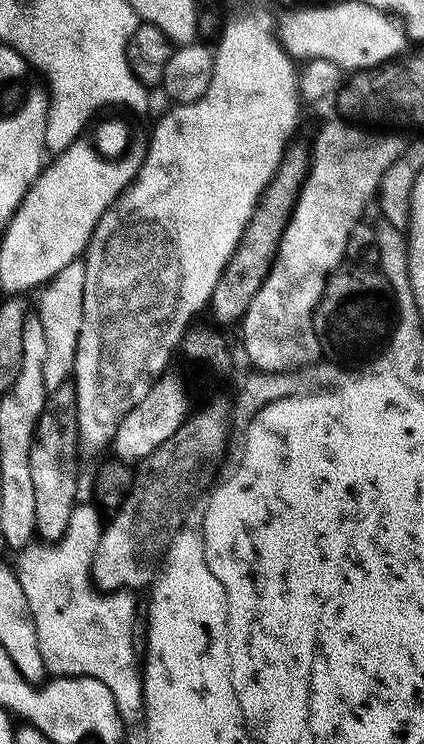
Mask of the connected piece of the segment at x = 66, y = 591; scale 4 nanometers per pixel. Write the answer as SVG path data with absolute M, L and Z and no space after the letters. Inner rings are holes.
M77 503L66 534L55 542L33 542L19 549L14 571L30 606L45 669L56 676L93 676L103 680L105 656L128 671L118 673L115 683L118 688L120 683L121 693L125 692L123 707L139 713L144 706L144 690L141 673L137 671L138 652L136 656L132 649L132 632L137 631L138 625L132 621L130 594L127 590L103 593L94 587L91 573L78 572L82 554L87 555L95 545L96 534L92 530L101 525L101 515L95 503Z

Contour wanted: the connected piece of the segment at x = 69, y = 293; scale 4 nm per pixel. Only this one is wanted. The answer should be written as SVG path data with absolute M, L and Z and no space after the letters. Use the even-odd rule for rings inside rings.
M83 259L70 262L53 280L43 285L38 315L46 333L46 363L42 366L42 378L48 392L69 383L78 346L78 334L82 322L82 290L86 286L86 270Z

